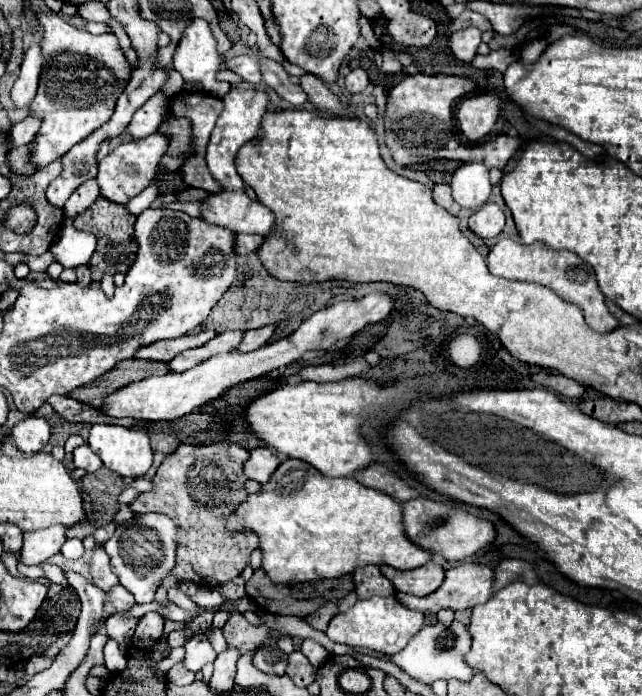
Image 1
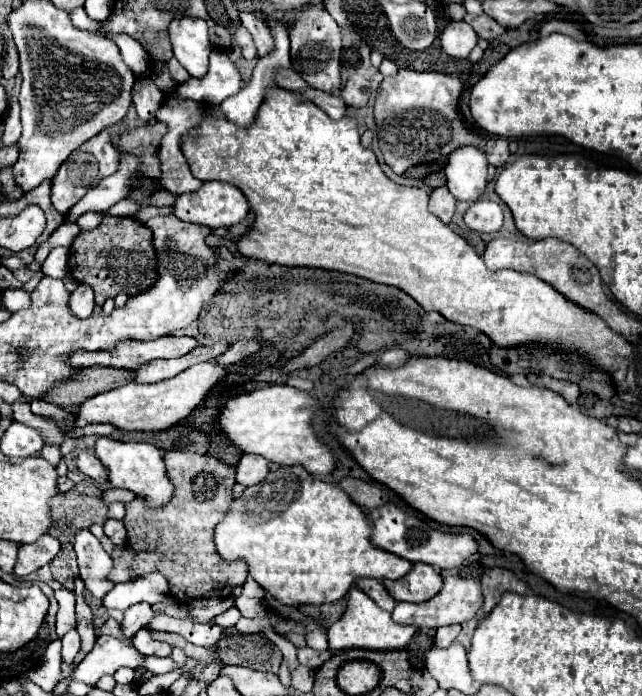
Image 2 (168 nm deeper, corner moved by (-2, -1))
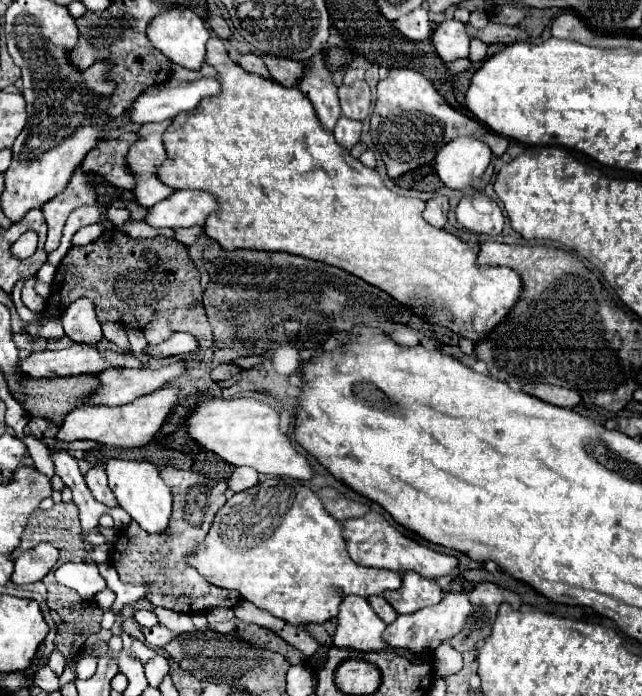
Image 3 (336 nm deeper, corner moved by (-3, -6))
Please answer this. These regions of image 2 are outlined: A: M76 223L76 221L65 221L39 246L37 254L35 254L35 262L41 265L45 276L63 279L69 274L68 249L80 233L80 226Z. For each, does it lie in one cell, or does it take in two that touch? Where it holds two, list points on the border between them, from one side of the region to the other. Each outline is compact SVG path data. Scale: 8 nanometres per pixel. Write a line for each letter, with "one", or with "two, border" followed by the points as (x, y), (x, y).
A: two, border (67, 250), (63, 246), (54, 247), (45, 257), (42, 264)

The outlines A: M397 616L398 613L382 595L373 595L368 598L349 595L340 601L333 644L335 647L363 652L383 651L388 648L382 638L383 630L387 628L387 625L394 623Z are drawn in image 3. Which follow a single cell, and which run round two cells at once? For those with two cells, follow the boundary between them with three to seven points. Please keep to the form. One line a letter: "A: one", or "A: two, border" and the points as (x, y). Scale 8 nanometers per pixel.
A: two, border (367, 598), (366, 600), (371, 608), (387, 624)

